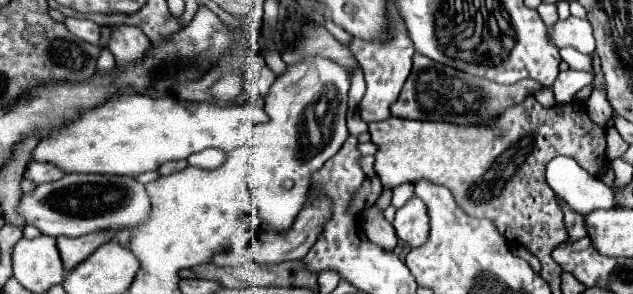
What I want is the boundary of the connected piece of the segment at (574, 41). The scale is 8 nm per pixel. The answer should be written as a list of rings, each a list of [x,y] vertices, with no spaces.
[[[568,16],[566,20],[558,20],[550,30],[550,40],[554,46],[574,46],[584,54],[594,52],[594,36],[588,20]]]

